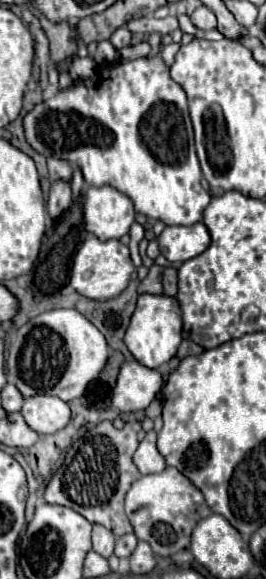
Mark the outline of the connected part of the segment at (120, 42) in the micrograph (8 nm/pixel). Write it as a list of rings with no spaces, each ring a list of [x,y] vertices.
[[[120,27],[112,33],[110,37],[110,43],[116,47],[116,49],[124,49],[130,45],[130,39],[132,39],[132,33],[126,29],[126,27]]]

